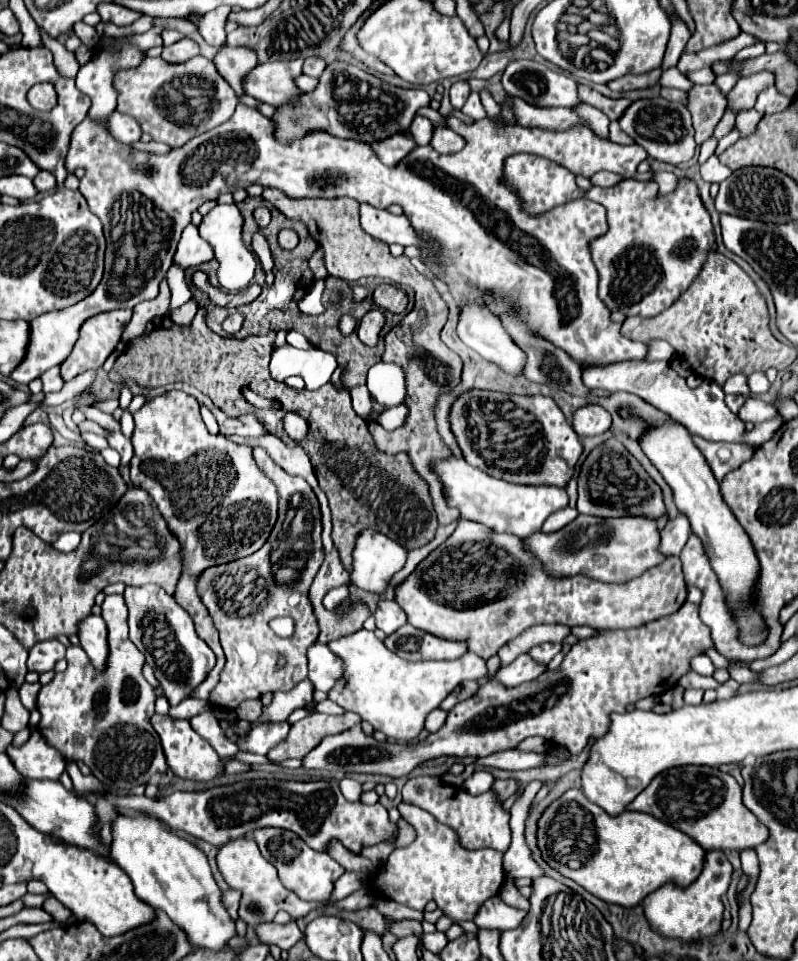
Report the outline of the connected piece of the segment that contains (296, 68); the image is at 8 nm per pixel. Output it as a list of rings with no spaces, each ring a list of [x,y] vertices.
[[[303,60],[259,64],[257,68],[253,68],[251,76],[247,76],[245,92],[271,106],[297,104],[301,90],[295,80],[303,74],[301,66]]]

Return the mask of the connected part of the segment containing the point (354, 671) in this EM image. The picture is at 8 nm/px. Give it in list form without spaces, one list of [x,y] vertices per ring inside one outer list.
[[[365,628],[339,640],[331,640],[327,646],[341,658],[343,664],[343,676],[329,690],[329,700],[339,704],[343,710],[359,714],[387,738],[405,744],[417,740],[417,736],[425,728],[427,714],[437,708],[459,682],[479,680],[487,674],[485,660],[475,656],[473,652],[465,652],[461,658],[451,662],[409,662],[397,658],[385,648],[381,640],[377,640],[373,632]]]

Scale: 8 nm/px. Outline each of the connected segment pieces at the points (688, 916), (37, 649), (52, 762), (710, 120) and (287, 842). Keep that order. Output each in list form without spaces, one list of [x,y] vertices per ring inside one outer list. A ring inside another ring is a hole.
[[[707,852],[703,870],[691,886],[675,888],[673,884],[667,884],[643,900],[645,918],[651,930],[663,938],[677,938],[681,942],[693,942],[715,936],[721,930],[725,910],[721,898],[727,894],[731,874],[733,874],[731,862],[725,858],[723,852]]]
[[[43,640],[29,650],[27,668],[43,674],[43,672],[51,670],[55,666],[55,662],[61,658],[65,658],[65,646],[59,640],[47,640],[47,642]]]
[[[33,732],[21,748],[11,744],[7,754],[11,754],[15,768],[31,780],[59,780],[65,772],[63,756],[59,756],[59,752],[55,752],[55,748],[51,748],[37,732]]]
[[[695,84],[695,88],[689,92],[689,112],[693,116],[693,128],[695,128],[695,142],[701,144],[703,140],[707,140],[715,126],[719,124],[723,112],[727,106],[727,98],[719,92],[719,88],[715,84],[709,86],[699,86]]]
[[[259,828],[253,832],[253,836],[255,842],[259,844],[263,858],[277,868],[279,880],[285,888],[295,892],[301,900],[327,902],[327,898],[331,898],[333,886],[341,878],[343,870],[327,852],[317,852],[309,848],[297,834],[283,828]]]

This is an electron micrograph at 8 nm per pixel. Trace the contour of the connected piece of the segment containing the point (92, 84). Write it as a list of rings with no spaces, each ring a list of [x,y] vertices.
[[[123,44],[117,52],[95,52],[93,58],[79,68],[75,82],[77,88],[91,98],[91,108],[87,112],[89,120],[101,122],[117,108],[113,76],[117,70],[133,68],[139,62],[141,52],[131,44]]]

